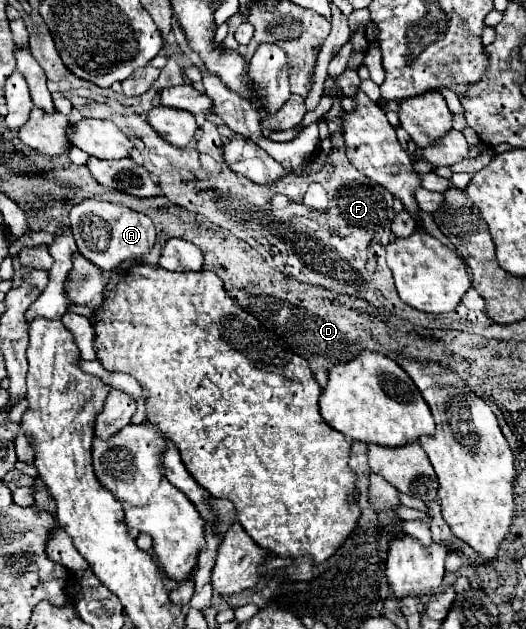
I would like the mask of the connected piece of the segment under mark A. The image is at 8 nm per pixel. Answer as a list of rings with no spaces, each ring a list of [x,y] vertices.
[[[86,199],[72,207],[68,219],[70,219],[70,229],[76,239],[78,251],[86,259],[96,263],[102,271],[116,271],[130,257],[146,255],[156,243],[152,219],[122,205]]]

